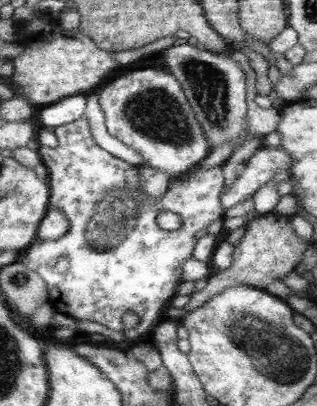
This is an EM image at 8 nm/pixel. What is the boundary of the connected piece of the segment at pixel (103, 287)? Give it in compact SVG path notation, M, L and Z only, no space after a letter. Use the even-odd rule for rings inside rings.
M81 118L73 123L68 123L61 127L54 128L53 131L58 140L58 146L51 148L46 146L40 146L38 152L41 154L43 164L47 169L47 178L49 179L49 185L52 187L51 207L63 208L64 214L68 216L71 223L71 229L68 234L65 234L61 239L48 239L47 242L36 241L27 250L27 253L22 258L22 263L29 269L36 271L49 286L49 303L55 307L56 311L69 315L69 317L75 317L75 319L83 319L83 321L95 322L101 324L114 331L124 332L124 336L127 338L128 343L133 344L135 339L140 335L150 334L163 322L163 314L167 307L170 305L173 297L178 295L178 287L183 283L183 264L190 258L194 257L194 251L198 242L199 231L208 230L208 227L219 220L223 220L225 209L222 204L223 187L225 187L225 179L223 179L223 169L221 166L212 168L194 168L189 173L172 178L172 182L169 184L166 194L163 194L159 199L153 199L146 196L146 193L142 191L141 170L140 166L133 165L124 159L119 159L112 153L109 153L104 147L96 142L95 136L92 132L92 125L89 118ZM163 211L171 211L176 213L182 219L182 224L178 229L167 231L159 227L157 223L157 217L163 213ZM125 313L133 313L140 318L140 323L133 327L133 329L123 330L123 317Z

